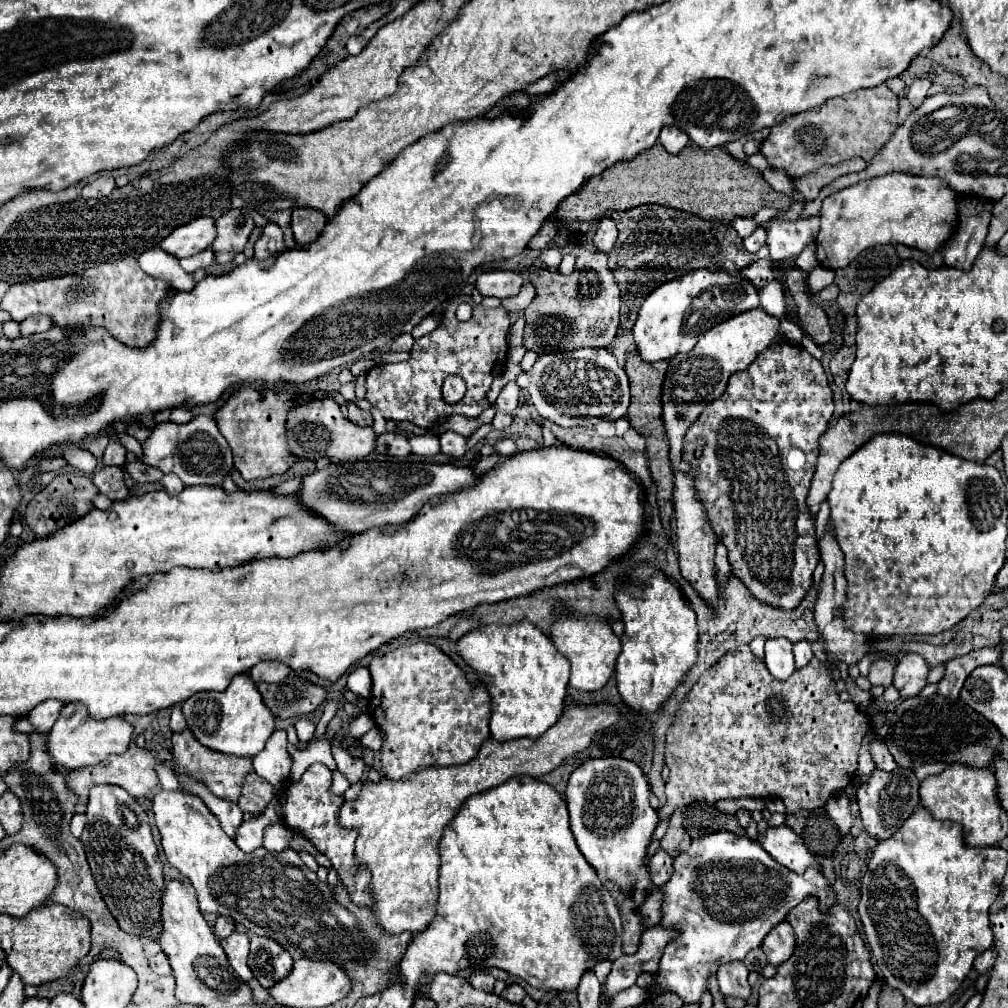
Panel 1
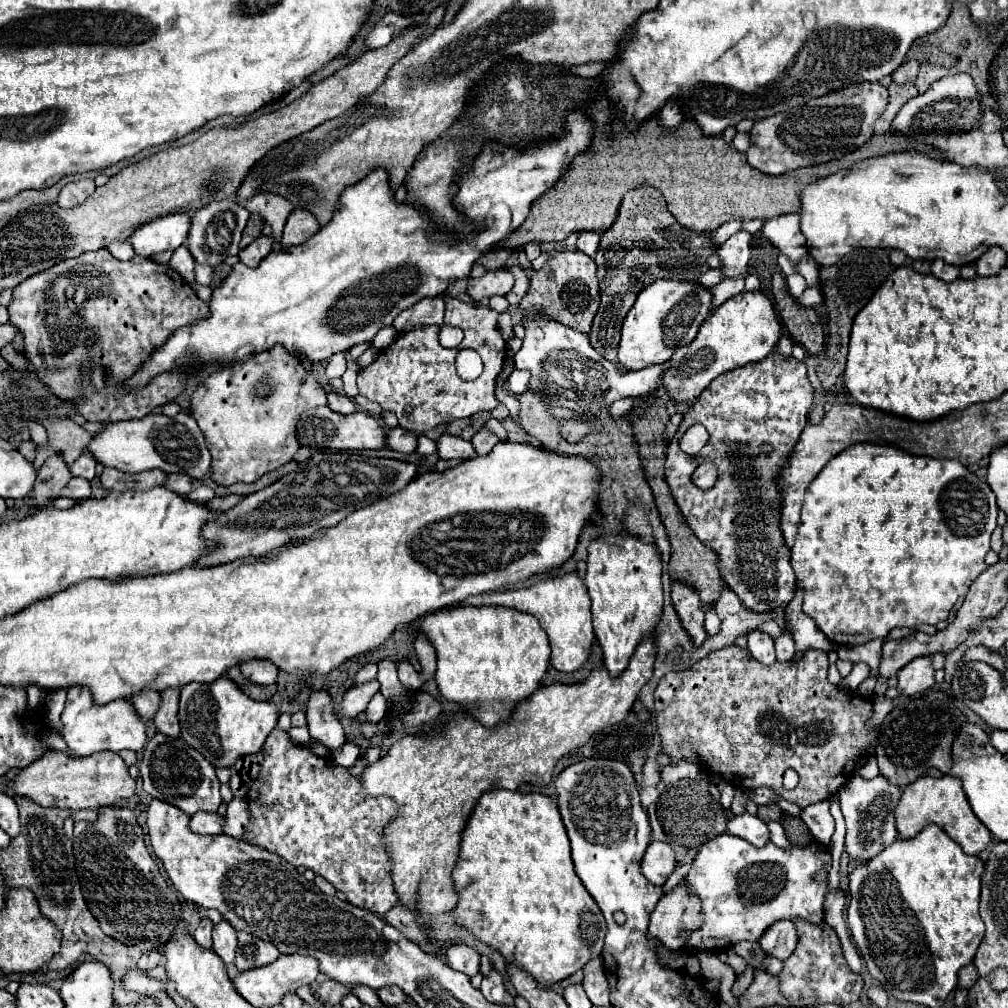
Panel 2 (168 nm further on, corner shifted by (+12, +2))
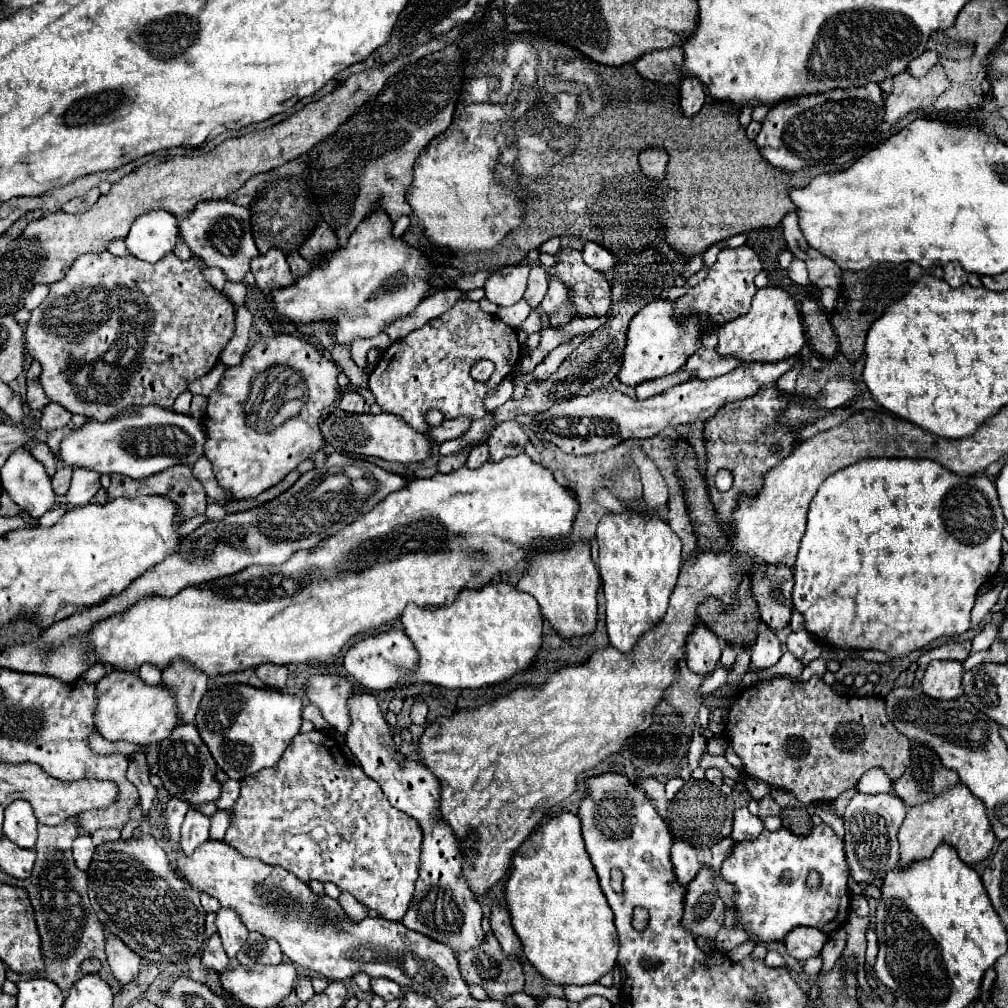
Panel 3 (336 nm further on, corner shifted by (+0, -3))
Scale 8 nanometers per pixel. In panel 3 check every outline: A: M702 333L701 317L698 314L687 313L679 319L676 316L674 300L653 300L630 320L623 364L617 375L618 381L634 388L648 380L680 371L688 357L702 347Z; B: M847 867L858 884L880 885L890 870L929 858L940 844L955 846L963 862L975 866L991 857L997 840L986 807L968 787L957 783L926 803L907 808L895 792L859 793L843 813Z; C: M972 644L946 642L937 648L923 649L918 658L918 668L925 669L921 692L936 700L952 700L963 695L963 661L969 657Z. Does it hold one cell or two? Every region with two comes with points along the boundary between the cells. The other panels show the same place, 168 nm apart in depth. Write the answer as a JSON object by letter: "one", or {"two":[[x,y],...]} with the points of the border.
{"A":"one","B":{"two":[[908,808],[897,830],[899,864]]},"C":{"two":[[962,662],[950,659],[933,659],[926,665],[925,669]]}}

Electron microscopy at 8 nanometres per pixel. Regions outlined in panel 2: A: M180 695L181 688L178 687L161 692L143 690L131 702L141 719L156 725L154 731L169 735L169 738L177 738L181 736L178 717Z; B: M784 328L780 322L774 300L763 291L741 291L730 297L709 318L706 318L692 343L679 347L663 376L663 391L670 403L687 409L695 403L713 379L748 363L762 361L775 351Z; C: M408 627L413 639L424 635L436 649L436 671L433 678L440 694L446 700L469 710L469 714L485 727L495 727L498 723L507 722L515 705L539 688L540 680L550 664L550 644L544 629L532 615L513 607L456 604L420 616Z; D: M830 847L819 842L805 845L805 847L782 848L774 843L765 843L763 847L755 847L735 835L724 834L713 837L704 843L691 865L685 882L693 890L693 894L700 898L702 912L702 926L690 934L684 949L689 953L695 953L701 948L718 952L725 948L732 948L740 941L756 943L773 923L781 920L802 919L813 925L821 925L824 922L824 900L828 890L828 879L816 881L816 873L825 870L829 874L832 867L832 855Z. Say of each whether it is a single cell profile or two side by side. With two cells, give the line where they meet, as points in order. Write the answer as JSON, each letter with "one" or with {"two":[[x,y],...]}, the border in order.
{"A":{"two":[[159,692],[158,708],[153,714],[151,721]]},"B":"one","C":"one","D":"one"}

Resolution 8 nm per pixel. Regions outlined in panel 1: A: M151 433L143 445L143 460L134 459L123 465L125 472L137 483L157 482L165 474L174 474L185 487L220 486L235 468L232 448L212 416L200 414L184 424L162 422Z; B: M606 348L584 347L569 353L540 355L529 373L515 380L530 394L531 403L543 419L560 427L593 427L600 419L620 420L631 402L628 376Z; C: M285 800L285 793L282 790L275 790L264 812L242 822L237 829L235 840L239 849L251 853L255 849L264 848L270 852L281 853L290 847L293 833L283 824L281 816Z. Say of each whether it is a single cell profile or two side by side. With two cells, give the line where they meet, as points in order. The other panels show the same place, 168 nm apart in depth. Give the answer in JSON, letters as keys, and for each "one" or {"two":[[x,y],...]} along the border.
{"A":{"two":[[143,460],[144,463],[159,468],[165,473]]},"B":"one","C":{"two":[[281,821],[273,821],[264,830],[263,847]]}}

